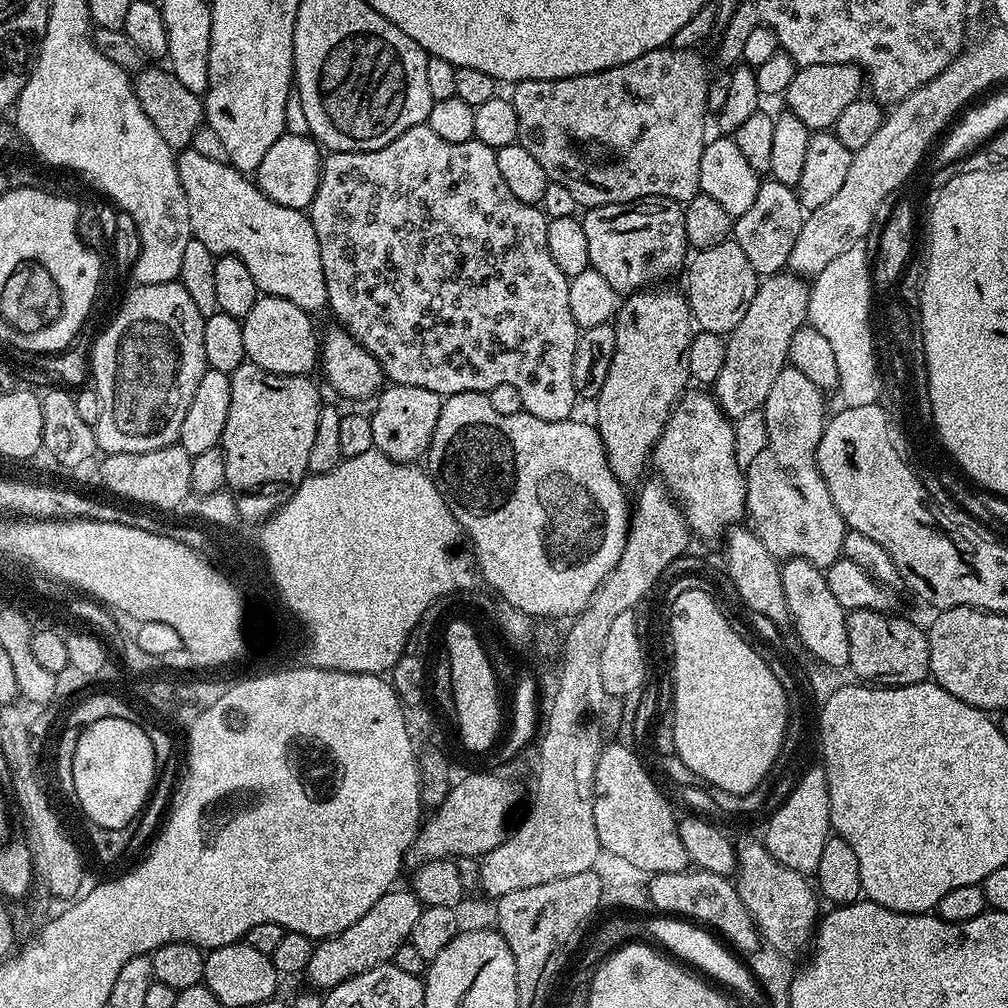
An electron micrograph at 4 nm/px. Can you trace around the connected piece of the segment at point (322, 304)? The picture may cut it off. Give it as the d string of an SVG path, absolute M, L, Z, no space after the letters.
M181 151L177 155L176 166L182 190L186 190L186 206L190 206L190 226L195 240L202 242L202 246L206 246L206 250L210 250L215 257L231 254L240 259L254 277L257 293L286 298L286 302L294 302L294 306L310 314L328 308L326 274L322 270L318 234L314 234L312 218L307 211L278 206L278 202L266 198L255 179L237 172L229 163L210 162L210 158L202 158L202 154L197 152Z

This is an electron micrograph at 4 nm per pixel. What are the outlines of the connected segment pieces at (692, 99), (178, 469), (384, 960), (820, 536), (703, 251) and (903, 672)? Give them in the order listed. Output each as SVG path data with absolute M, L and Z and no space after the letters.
M665 46L642 54L642 58L634 58L634 62L626 62L622 66L614 66L601 72L557 80L517 80L511 85L510 99L514 106L514 114L518 114L518 143L526 150L530 150L530 154L534 154L538 166L546 170L549 181L566 186L566 190L574 194L577 205L584 210L607 204L628 204L632 200L645 200L647 196L668 196L681 202L693 200L695 196L701 195L702 150L706 143L704 119L709 119L710 116L708 110L710 71L708 72L708 64L699 56L700 54L695 48Z
M177 442L142 454L107 454L100 464L100 480L116 496L149 504L152 508L176 508L190 496L190 466L193 456Z
M393 887L392 891L382 894L374 906L354 926L346 926L342 934L331 936L328 940L319 941L312 949L310 966L306 973L311 987L316 990L327 990L370 970L379 964L387 964L397 950L409 943L414 930L414 922L418 922L421 903L416 893L407 887Z
M785 366L778 378L774 378L774 386L770 386L770 394L766 394L763 406L764 425L766 426L766 442L764 449L746 466L746 509L750 527L757 538L770 550L777 561L805 560L815 568L827 570L835 560L841 559L844 550L844 533L846 525L842 514L838 514L838 506L830 498L830 490L822 478L816 465L818 442L824 433L826 415L824 416L825 393L802 370Z
M729 238L718 242L718 246L701 248L687 261L687 272L686 299L695 327L701 332L727 337L742 322L750 302L754 302L758 283L754 266L750 266L742 246L738 246L735 238Z
M854 608L847 613L846 638L850 638L848 668L856 675L853 677L872 686L906 686L929 679L930 646L927 631L900 616L887 616L888 614L884 610L875 612L869 608Z

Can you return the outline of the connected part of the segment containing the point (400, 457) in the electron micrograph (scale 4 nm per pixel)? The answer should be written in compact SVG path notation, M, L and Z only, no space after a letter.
M392 384L375 397L374 403L376 409L370 412L374 430L372 447L399 464L417 463L427 453L434 438L434 426L438 426L438 414L444 400L434 394L434 390L422 390L422 386Z

